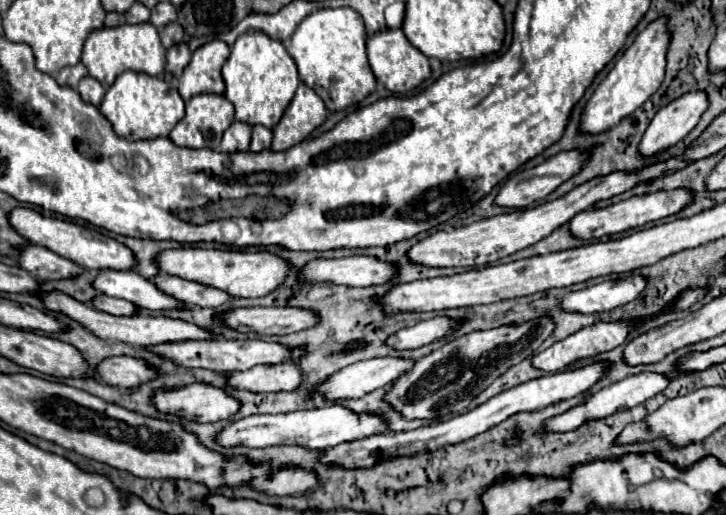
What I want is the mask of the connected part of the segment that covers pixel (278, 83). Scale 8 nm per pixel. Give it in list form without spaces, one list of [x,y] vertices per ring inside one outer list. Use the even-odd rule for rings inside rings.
[[[262,31],[244,33],[236,39],[228,61],[222,67],[222,77],[226,83],[224,97],[234,105],[236,119],[248,125],[260,123],[268,129],[272,129],[280,121],[288,101],[292,101],[300,83],[296,63],[288,55],[284,45]]]

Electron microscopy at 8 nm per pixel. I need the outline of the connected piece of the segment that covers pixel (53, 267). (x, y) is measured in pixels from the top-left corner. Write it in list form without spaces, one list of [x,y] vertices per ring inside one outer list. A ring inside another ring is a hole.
[[[26,245],[20,253],[18,263],[28,269],[34,277],[40,277],[42,281],[58,281],[58,279],[72,279],[84,273],[80,265],[74,261],[56,255],[50,249],[44,249],[40,245]]]

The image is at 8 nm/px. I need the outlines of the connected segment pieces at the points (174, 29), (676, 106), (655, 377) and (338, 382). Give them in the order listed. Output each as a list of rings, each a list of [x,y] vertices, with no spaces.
[[[168,23],[166,27],[160,29],[160,39],[162,39],[162,45],[166,49],[170,49],[172,45],[180,43],[184,39],[184,29],[180,23]]]
[[[696,89],[662,107],[640,141],[640,153],[650,157],[682,141],[696,127],[708,105],[710,101],[706,101],[706,91]]]
[[[644,371],[644,373],[638,373],[638,375],[626,377],[626,379],[618,381],[618,383],[614,383],[614,385],[608,385],[608,387],[600,389],[598,393],[594,393],[592,397],[588,397],[586,403],[582,403],[582,405],[570,409],[570,411],[566,411],[566,413],[562,413],[562,415],[558,415],[558,417],[548,419],[546,429],[548,429],[548,431],[560,431],[560,433],[564,433],[564,431],[572,431],[572,429],[580,427],[586,419],[602,419],[602,417],[612,415],[612,413],[618,411],[618,409],[636,407],[636,405],[644,403],[646,399],[654,397],[656,393],[664,391],[664,389],[668,387],[668,383],[670,383],[670,379],[668,379],[666,373],[650,373],[650,371]]]
[[[376,357],[358,361],[344,367],[340,373],[334,373],[320,391],[326,399],[358,399],[366,393],[392,385],[400,375],[412,371],[416,359],[404,357]]]

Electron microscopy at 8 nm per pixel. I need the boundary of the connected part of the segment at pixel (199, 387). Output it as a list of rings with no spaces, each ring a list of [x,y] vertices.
[[[192,383],[182,389],[158,393],[154,397],[154,405],[164,413],[178,413],[184,419],[208,423],[232,419],[240,411],[242,401],[226,393],[222,387]]]

